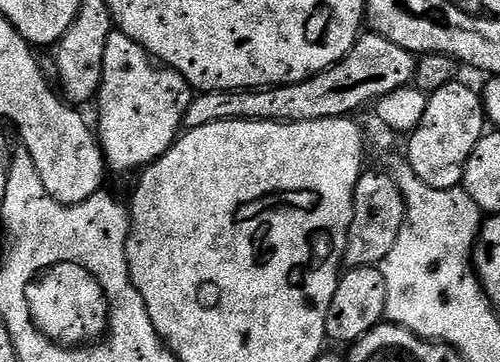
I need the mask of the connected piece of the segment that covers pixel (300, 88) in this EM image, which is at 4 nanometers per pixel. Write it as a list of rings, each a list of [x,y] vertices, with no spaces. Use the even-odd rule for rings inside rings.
[[[370,31],[364,32],[354,47],[333,67],[324,73],[313,75],[304,81],[292,85],[273,85],[265,89],[226,89],[225,91],[196,92],[189,103],[189,111],[185,111],[183,129],[209,127],[209,123],[222,121],[316,121],[317,119],[343,119],[355,115],[362,105],[369,106],[381,98],[397,91],[399,88],[410,86],[415,79],[416,54],[405,51],[405,47],[397,47],[397,43],[389,43],[381,35]]]

